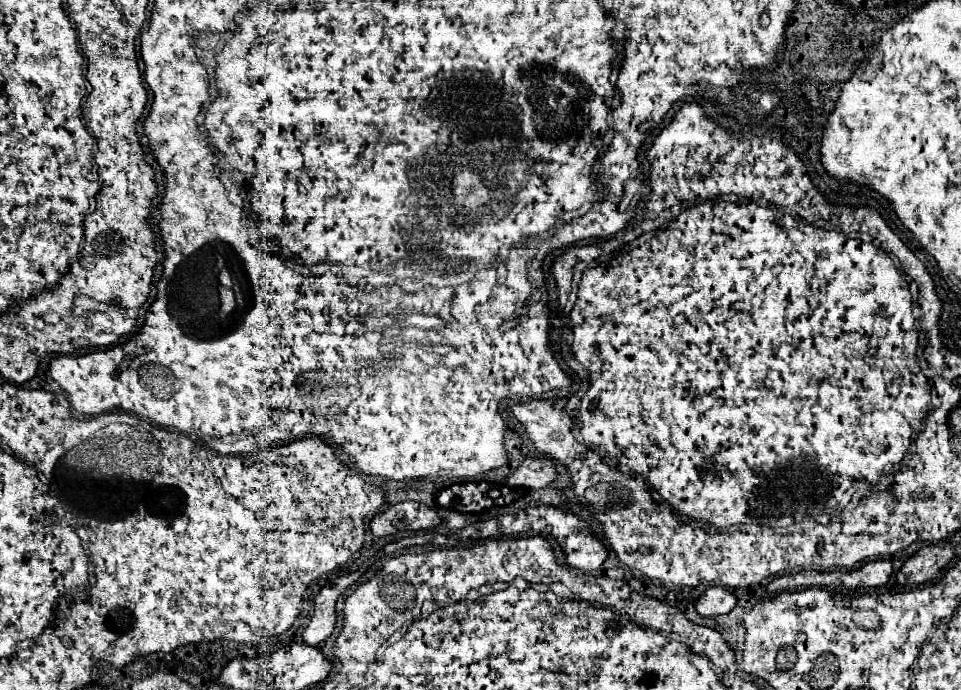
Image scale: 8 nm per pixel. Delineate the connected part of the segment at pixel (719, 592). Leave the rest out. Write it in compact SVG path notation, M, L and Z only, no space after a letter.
M707 587L707 591L697 599L695 609L699 615L703 617L713 617L713 615L725 615L735 607L737 599L731 591L723 589L723 587Z

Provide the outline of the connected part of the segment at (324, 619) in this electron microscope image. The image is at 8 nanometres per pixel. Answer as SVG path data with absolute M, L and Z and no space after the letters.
M359 569L355 573L337 577L335 581L327 583L319 595L315 597L315 609L313 609L313 617L309 621L309 625L303 631L303 643L311 645L311 647L319 647L331 633L335 627L335 601L337 597L349 587L353 585L365 569Z

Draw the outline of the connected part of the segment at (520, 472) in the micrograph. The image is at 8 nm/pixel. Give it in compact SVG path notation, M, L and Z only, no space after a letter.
M541 455L537 457L527 457L521 461L521 465L509 473L509 485L511 487L531 487L531 489L541 489L549 485L555 479L555 469L549 457Z

